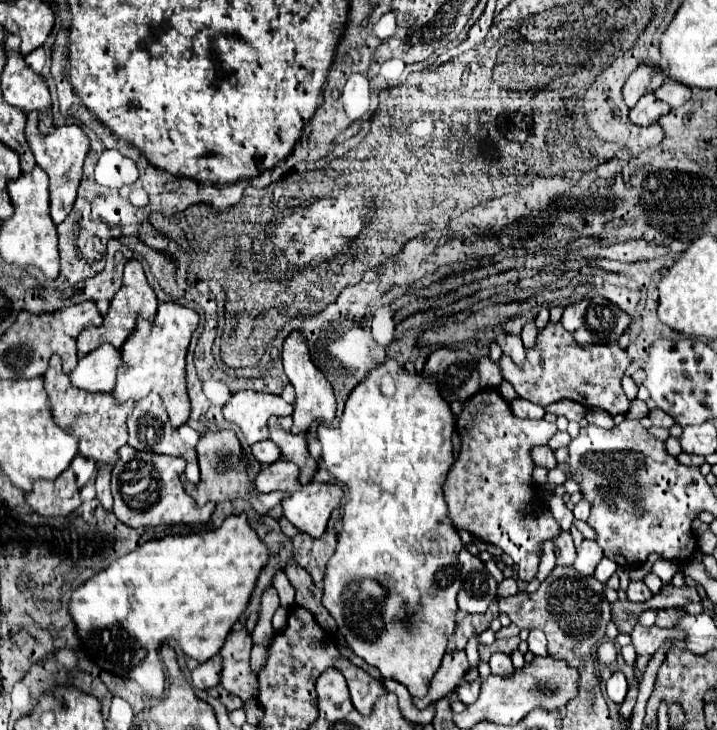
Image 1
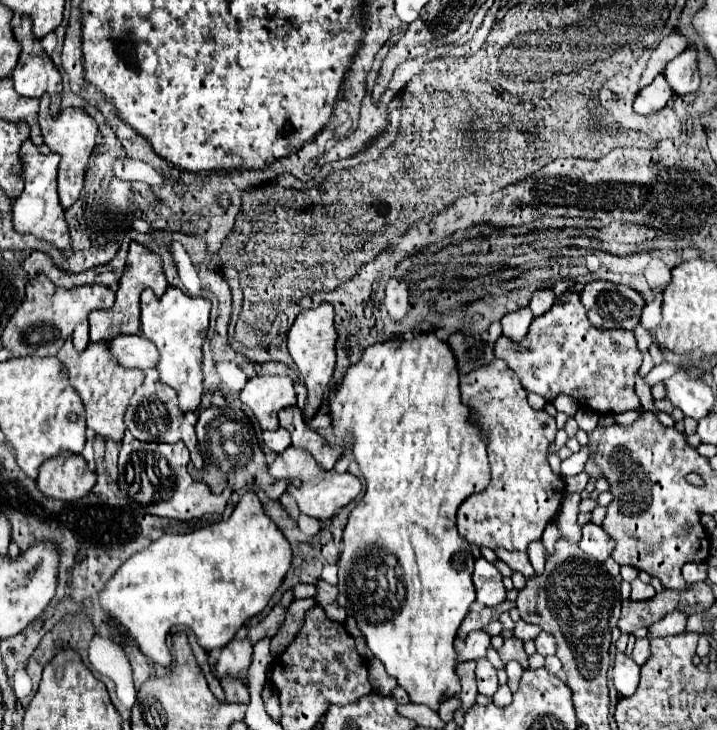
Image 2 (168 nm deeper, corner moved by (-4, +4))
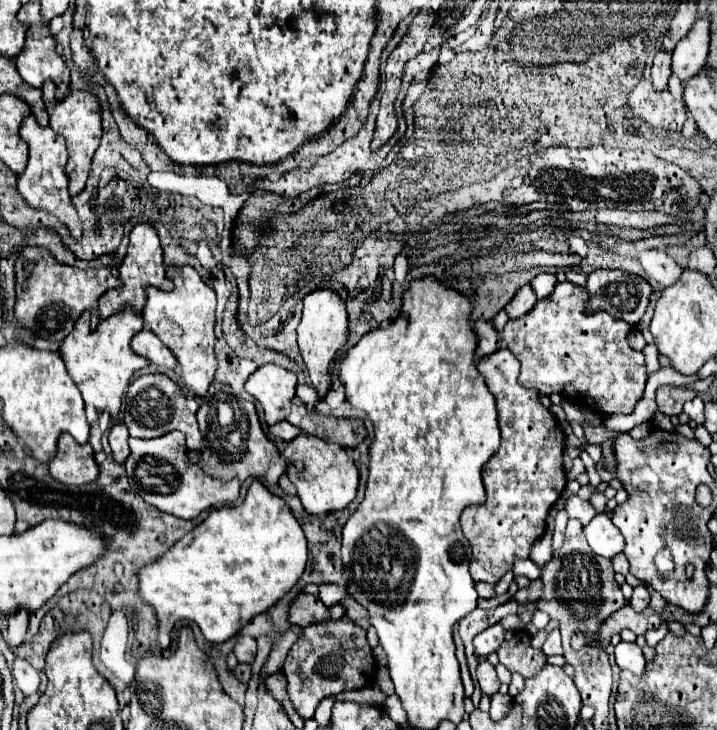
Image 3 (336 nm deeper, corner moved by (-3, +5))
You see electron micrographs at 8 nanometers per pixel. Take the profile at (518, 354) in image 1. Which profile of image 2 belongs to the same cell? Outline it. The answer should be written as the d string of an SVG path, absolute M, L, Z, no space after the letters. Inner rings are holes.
M524 307L524 309L518 309L518 311L508 313L506 317L502 317L504 335L510 337L510 339L514 339L514 341L520 341L524 337L524 333L528 331L532 317L534 315L532 315L530 307Z

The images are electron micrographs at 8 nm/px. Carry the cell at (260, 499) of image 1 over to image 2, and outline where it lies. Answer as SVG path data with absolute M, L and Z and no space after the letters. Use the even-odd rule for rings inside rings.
M208 407L200 411L196 423L198 445L204 459L204 469L200 471L200 479L210 485L214 493L222 493L226 487L242 489L262 483L262 465L264 465L264 487L270 485L272 477L268 475L268 467L264 463L264 453L260 449L256 431L248 419L248 415L240 409L230 407Z

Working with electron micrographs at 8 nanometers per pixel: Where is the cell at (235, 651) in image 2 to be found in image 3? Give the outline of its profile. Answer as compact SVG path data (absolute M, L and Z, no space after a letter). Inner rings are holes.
M239 634L237 636L237 642L235 642L235 648L233 648L233 654L237 656L237 660L243 662L243 664L253 664L255 652L257 652L255 638L245 636L245 634Z

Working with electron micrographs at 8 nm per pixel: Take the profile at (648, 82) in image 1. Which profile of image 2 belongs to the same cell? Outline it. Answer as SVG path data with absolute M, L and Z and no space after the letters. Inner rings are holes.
M672 31L670 35L666 35L660 45L652 51L652 57L642 73L642 79L640 79L640 87L646 87L652 83L652 79L664 71L664 67L674 59L678 57L684 49L688 47L688 41L686 37L680 33L680 31Z

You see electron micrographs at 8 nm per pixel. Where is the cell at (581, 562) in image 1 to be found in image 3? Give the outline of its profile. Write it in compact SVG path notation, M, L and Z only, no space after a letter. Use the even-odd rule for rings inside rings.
M597 514L585 528L585 538L591 546L591 550L603 558L611 558L619 554L625 546L625 540L617 526L609 520L607 514Z

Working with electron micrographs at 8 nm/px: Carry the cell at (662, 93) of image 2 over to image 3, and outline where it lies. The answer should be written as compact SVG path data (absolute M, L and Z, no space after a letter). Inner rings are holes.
M659 52L655 56L655 62L653 62L653 68L651 68L651 82L653 82L653 90L661 92L667 88L667 80L671 76L671 54L669 52Z

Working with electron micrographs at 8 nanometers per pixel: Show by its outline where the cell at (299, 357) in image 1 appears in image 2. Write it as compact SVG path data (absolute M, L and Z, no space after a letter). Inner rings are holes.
M320 303L314 309L302 311L288 331L288 351L294 363L298 365L300 377L304 379L304 385L308 389L308 407L304 413L306 419L312 419L316 415L316 411L322 405L324 391L332 381L334 363L336 363L336 351L334 351L336 339L338 339L338 331L334 327L334 307L330 303Z

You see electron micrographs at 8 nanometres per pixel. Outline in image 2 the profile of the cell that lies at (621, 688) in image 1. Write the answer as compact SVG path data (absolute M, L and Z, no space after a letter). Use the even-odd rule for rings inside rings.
M616 653L614 661L614 671L612 671L614 687L618 689L620 695L628 697L634 693L640 681L640 667L634 663L634 659L626 653Z

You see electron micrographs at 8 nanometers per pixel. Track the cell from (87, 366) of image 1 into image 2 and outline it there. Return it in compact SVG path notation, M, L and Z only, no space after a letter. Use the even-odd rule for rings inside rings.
M142 335L116 337L114 341L110 341L110 351L120 361L120 365L124 365L124 367L148 369L148 367L158 365L156 345Z

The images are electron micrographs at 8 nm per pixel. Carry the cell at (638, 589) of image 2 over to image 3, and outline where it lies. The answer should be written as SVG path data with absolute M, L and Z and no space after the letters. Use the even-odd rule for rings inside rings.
M637 586L633 590L633 596L631 596L631 602L629 602L637 612L641 612L647 604L649 604L649 590L645 586Z

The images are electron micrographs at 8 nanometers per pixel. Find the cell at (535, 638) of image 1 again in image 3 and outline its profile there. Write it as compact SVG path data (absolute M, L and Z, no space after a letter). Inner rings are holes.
M553 630L553 632L547 636L547 640L545 640L545 644L543 644L543 652L545 652L547 656L549 656L549 654L563 654L561 636L559 636L557 630Z

